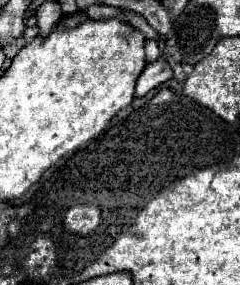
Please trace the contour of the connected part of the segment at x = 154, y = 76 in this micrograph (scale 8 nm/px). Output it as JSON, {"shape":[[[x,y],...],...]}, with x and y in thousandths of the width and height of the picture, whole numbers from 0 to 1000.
{"shape":[[[654,204],[646,218],[613,225],[613,239],[588,253],[588,267],[571,281],[571,323],[563,323],[563,337],[588,344],[621,316],[654,309],[663,295],[679,295],[679,288],[696,288],[713,274],[721,274],[721,246],[713,246],[704,218],[688,204]]]}

